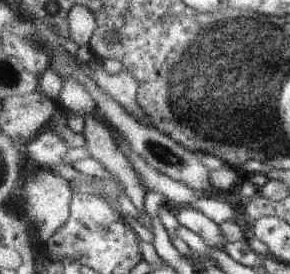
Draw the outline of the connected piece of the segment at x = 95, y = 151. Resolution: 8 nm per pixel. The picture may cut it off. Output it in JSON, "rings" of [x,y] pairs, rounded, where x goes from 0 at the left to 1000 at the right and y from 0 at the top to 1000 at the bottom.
{"rings":[[[321,427],[297,431],[297,464],[286,489],[297,511],[297,547],[317,580],[341,588],[369,624],[379,624],[417,668],[428,704],[459,748],[486,774],[486,745],[503,686],[486,675],[486,657],[434,584],[407,526],[390,507],[390,489],[345,438]]]}

